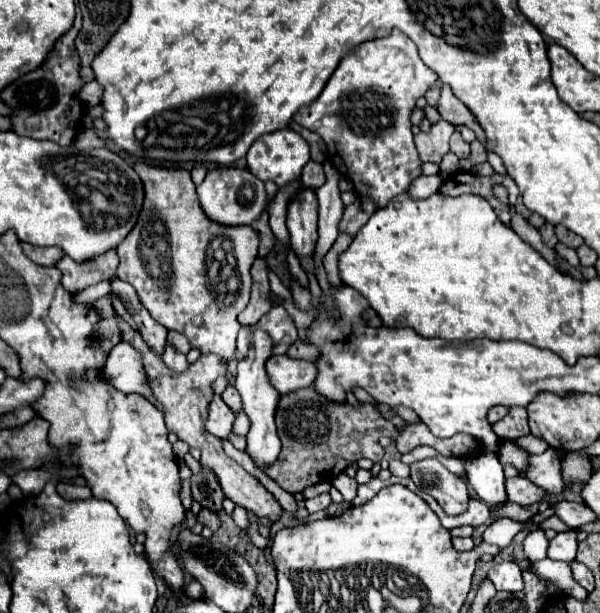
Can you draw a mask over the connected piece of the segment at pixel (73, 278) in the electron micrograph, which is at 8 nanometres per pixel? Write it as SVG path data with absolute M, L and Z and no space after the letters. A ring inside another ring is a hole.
M109 249L105 255L99 255L83 263L75 263L65 255L57 263L57 269L63 273L63 287L71 293L79 293L85 287L95 285L103 279L113 279L117 265L119 265L117 251Z

